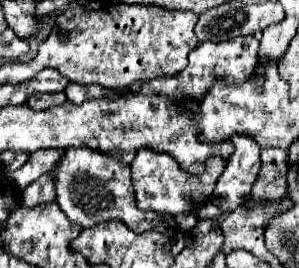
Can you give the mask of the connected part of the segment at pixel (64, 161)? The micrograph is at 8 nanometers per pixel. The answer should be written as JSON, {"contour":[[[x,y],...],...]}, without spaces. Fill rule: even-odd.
{"contour":[[[66,148],[56,164],[54,186],[58,206],[68,216],[68,220],[82,228],[90,228],[108,220],[122,220],[136,234],[142,234],[146,230],[164,232],[166,218],[174,216],[158,216],[154,212],[142,212],[136,208],[128,168],[128,164],[120,164],[118,160],[112,160],[112,156],[104,156],[102,152],[90,148]],[[156,220],[160,220],[160,226],[152,226],[152,222]]]}

